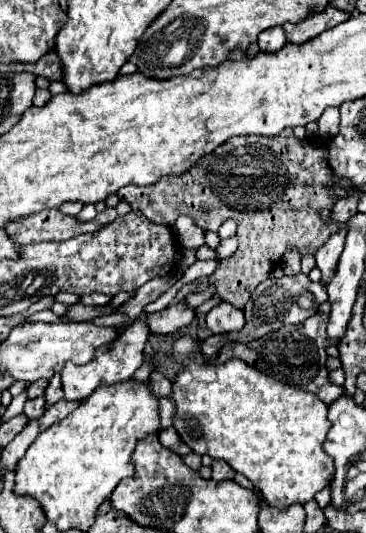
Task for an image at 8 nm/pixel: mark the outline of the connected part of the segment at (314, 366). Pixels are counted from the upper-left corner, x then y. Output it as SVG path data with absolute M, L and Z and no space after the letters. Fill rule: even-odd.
M317 313L317 315L309 317L307 321L303 321L299 325L291 325L291 331L287 331L283 327L283 331L281 329L273 331L271 335L265 335L265 337L251 341L251 343L233 343L233 341L225 343L223 349L219 351L219 355L209 357L207 363L219 365L219 363L225 363L231 357L237 357L237 359L245 361L247 365L259 369L261 373L265 373L265 375L281 381L281 383L293 385L293 387L303 389L303 391L311 391L323 403L331 403L331 399L337 399L343 393L343 387L329 381L329 369L325 365L325 361L327 361L325 349L329 345L333 345L335 341L327 339L325 327L327 327L327 317ZM287 335L291 335L291 343L289 343Z

